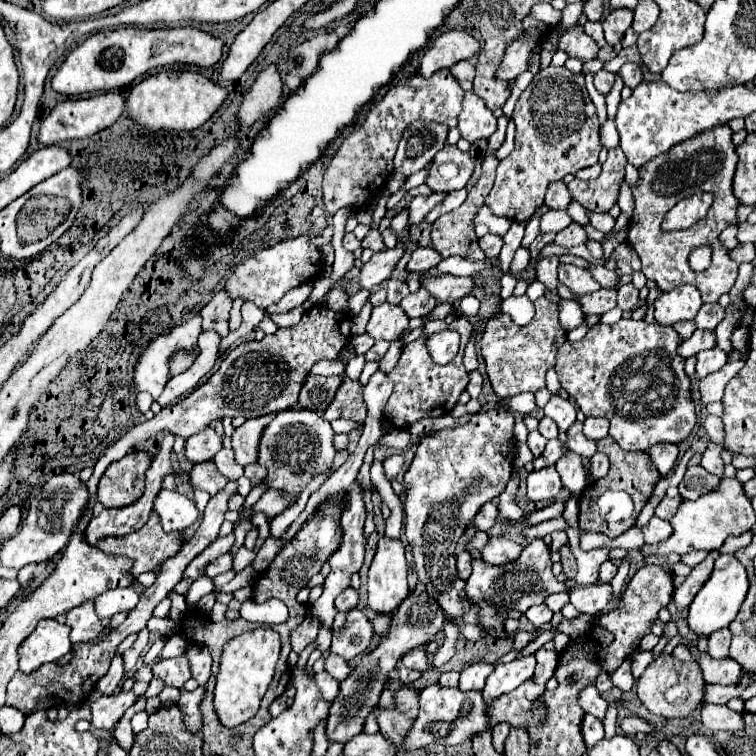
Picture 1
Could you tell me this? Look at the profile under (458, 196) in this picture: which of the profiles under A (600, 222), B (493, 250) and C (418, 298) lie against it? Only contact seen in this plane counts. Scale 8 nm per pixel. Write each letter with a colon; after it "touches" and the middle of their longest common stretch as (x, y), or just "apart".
A: apart
B: apart
C: apart

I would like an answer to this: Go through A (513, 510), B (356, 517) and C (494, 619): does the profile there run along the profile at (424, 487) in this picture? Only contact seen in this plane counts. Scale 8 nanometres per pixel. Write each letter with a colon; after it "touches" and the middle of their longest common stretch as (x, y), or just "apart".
A: touches (505, 485)
B: apart
C: touches (462, 597)

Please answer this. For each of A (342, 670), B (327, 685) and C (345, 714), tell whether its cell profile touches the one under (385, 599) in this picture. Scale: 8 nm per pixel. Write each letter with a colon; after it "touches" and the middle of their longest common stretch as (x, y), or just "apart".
A: apart
B: apart
C: touches (399, 606)

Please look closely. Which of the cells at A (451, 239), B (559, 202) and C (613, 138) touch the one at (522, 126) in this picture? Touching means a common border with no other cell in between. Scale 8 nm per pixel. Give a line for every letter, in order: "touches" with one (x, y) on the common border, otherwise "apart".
A: touches (493, 182)
B: touches (547, 189)
C: touches (599, 137)

